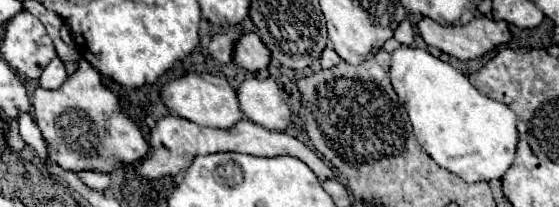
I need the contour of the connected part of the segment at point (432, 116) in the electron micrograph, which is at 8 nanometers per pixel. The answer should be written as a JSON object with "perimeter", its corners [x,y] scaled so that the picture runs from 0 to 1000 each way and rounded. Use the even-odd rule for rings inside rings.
{"perimeter":[[[708,237],[698,382],[751,710],[787,807],[837,884],[898,865],[919,778],[927,691],[923,546],[909,507],[859,459],[834,362],[758,237]]]}

